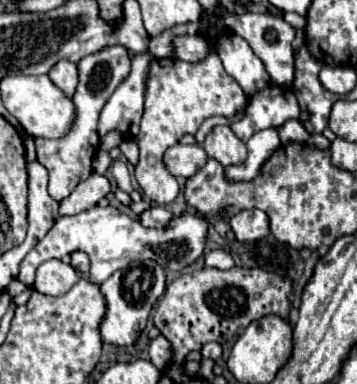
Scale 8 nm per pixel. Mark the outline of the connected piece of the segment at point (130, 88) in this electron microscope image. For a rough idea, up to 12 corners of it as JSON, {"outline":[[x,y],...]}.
{"outline":[[151,54],[131,74],[103,106],[99,136],[137,138]]}

